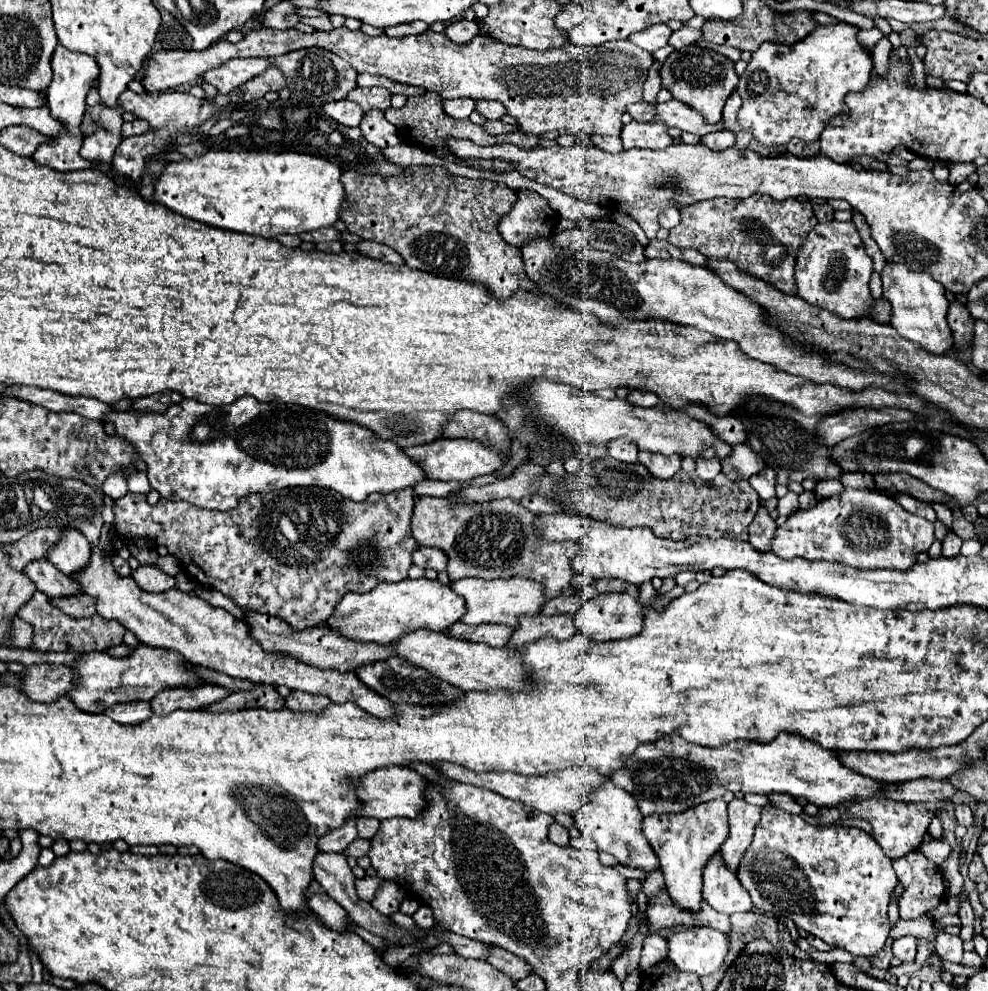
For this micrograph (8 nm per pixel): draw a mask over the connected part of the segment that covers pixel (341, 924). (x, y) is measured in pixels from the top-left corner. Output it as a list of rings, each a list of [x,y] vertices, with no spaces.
[[[315,892],[307,900],[309,908],[323,920],[325,926],[333,930],[343,930],[347,928],[347,912],[343,910],[341,904],[337,904],[327,892]]]

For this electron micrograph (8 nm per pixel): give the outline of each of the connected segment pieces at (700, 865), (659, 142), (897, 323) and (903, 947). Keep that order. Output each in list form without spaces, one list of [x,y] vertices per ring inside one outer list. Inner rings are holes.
[[[717,798],[681,814],[651,814],[643,818],[641,830],[661,862],[661,872],[665,876],[665,886],[671,900],[687,912],[699,912],[703,904],[703,870],[707,868],[707,862],[719,852],[729,834],[727,802]]]
[[[631,122],[623,126],[621,140],[625,148],[651,148],[651,150],[663,150],[673,144],[673,138],[667,134],[667,126],[659,122]]]
[[[889,262],[881,272],[883,298],[891,302],[893,316],[891,326],[915,346],[931,354],[947,354],[953,348],[953,332],[947,324],[949,300],[945,298],[945,288],[941,282],[935,282],[927,272],[911,272],[903,264]]]
[[[903,936],[897,938],[893,942],[893,954],[901,960],[901,962],[913,962],[915,960],[915,946],[917,946],[917,938],[913,936]]]

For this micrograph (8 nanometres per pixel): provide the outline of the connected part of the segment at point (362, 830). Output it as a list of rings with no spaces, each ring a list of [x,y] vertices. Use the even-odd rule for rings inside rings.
[[[357,817],[356,825],[358,836],[370,840],[377,833],[380,826],[380,821],[375,818]]]

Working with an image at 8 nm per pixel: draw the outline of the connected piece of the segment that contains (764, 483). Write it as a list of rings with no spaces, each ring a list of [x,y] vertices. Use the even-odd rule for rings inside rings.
[[[771,468],[761,470],[759,474],[755,474],[755,478],[749,480],[749,484],[755,488],[755,492],[759,494],[761,500],[769,500],[775,496],[775,472]]]

